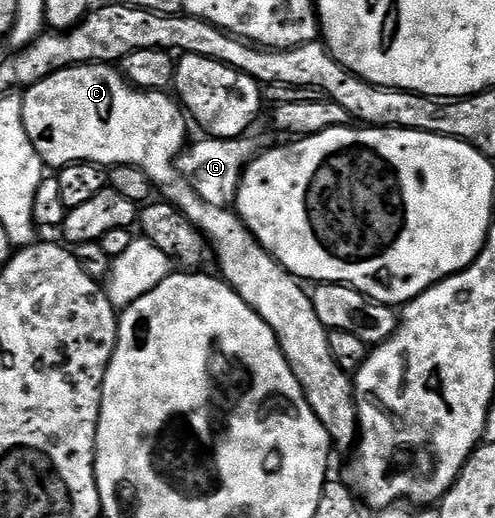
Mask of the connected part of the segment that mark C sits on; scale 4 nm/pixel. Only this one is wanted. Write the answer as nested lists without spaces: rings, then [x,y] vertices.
[[[71,65],[67,69],[57,71],[41,83],[30,85],[22,94],[23,122],[25,135],[29,135],[29,143],[41,155],[44,166],[53,167],[58,171],[67,165],[88,161],[94,165],[114,167],[116,165],[132,165],[145,175],[149,175],[152,186],[161,192],[162,200],[175,205],[193,223],[209,242],[213,261],[219,264],[218,272],[222,280],[261,319],[265,319],[267,326],[275,332],[279,339],[279,346],[293,371],[297,375],[297,383],[301,383],[301,391],[313,407],[313,415],[321,419],[321,427],[329,431],[331,444],[336,450],[354,450],[359,439],[359,416],[355,406],[355,390],[352,378],[341,367],[337,367],[337,359],[333,359],[333,351],[329,351],[329,331],[317,319],[317,311],[313,311],[311,294],[301,284],[300,278],[295,277],[286,267],[275,258],[261,243],[247,230],[247,224],[239,218],[238,212],[230,208],[222,209],[207,205],[205,199],[191,186],[191,182],[182,176],[178,167],[179,154],[188,144],[187,125],[189,118],[182,105],[170,92],[150,93],[144,89],[136,89],[127,82],[126,77],[115,65]]]

